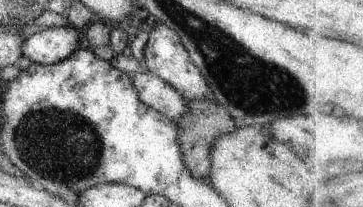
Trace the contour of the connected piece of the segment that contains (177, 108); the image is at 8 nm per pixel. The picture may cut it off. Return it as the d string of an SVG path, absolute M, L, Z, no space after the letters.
M145 71L131 74L131 80L142 103L163 116L174 121L187 110L188 103L184 101L181 93L160 77Z

